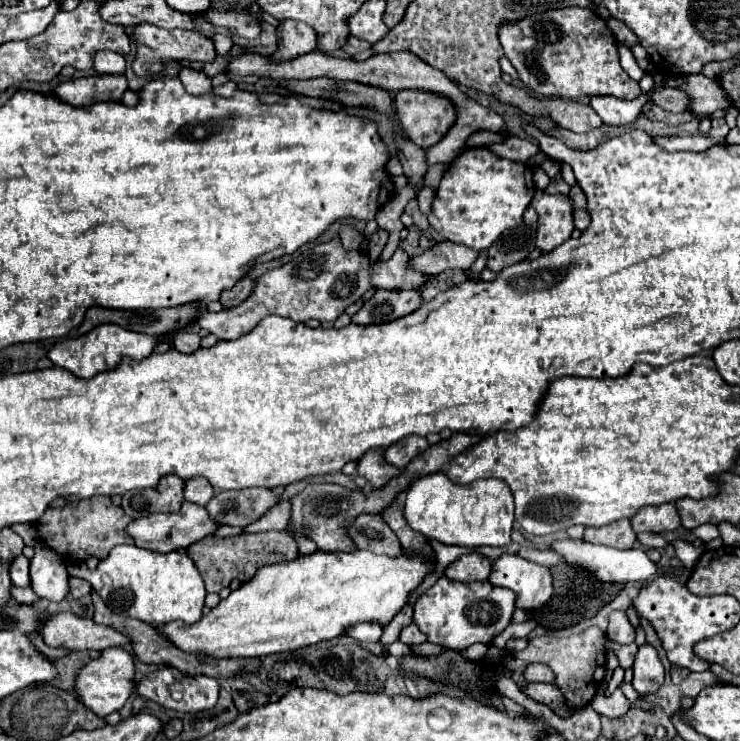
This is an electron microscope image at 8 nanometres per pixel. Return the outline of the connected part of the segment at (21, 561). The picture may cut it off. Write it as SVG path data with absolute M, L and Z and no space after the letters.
M19 555L13 565L11 565L11 581L17 587L29 587L31 579L29 579L29 559Z

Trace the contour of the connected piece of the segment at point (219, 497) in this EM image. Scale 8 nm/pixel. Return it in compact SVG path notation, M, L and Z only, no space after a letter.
M249 487L249 489L237 489L237 491L217 491L213 495L213 499L209 501L209 505L205 505L205 509L209 507L209 517L217 523L217 525L249 525L251 521L257 521L269 507L273 507L277 503L277 495L271 489L261 489L261 487Z

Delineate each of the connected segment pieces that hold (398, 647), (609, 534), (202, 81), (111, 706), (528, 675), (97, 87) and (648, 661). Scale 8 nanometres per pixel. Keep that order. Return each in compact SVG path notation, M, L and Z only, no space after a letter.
M393 641L393 643L387 647L387 651L389 651L389 655L393 655L395 659L399 659L399 657L403 657L403 655L416 655L405 643L401 643L401 641Z
M621 519L603 527L587 527L583 539L615 549L631 549L635 543L635 533L629 525L629 519Z
M185 67L185 69L181 69L179 79L181 79L183 87L195 97L211 93L211 79L203 71L195 71L195 69Z
M109 647L101 651L99 659L89 661L85 667L77 671L73 691L79 703L85 705L85 709L91 709L99 717L107 717L111 711L119 711L125 705L127 697L131 695L133 673L135 673L135 665L133 665L131 655L121 647Z
M529 665L529 669L525 671L525 679L529 683L535 681L543 681L543 683L553 683L553 671L547 665Z
M91 75L69 79L53 89L53 97L75 107L85 107L97 101L121 101L123 75Z
M645 643L639 647L639 653L633 663L633 689L639 695L655 693L663 683L663 665L657 657L657 651L653 645Z

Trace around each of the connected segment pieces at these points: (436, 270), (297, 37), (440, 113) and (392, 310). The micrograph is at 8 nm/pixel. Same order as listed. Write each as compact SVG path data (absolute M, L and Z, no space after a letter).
M443 241L431 247L429 251L413 257L413 267L421 269L427 275L439 275L447 269L469 269L477 259L479 251L469 249L467 245Z
M281 21L277 29L279 49L269 57L271 61L289 61L305 55L317 47L317 33L313 27L301 21Z
M399 91L395 111L407 137L423 149L439 143L457 119L449 99L425 91Z
M375 291L351 317L355 325L377 325L413 313L421 305L419 291Z

